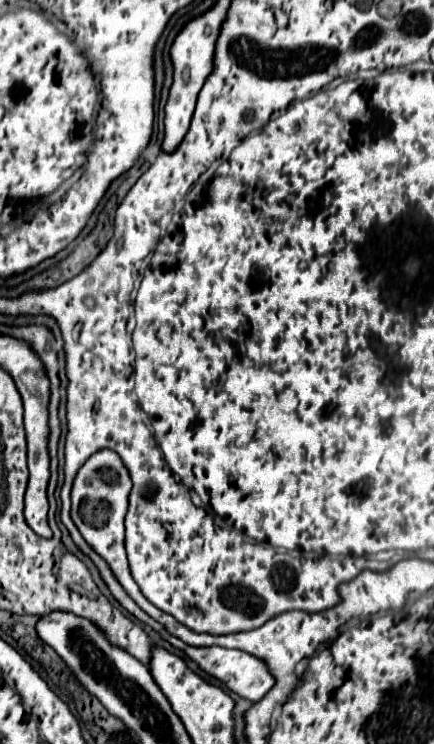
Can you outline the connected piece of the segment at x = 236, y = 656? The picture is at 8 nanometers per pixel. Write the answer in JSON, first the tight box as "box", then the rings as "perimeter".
{"box":[114,594,274,702],"perimeter":[[[126,594],[126,596],[114,596],[114,598],[116,598],[116,600],[120,602],[120,606],[126,608],[132,616],[136,616],[140,622],[152,626],[152,628],[154,628],[166,642],[170,642],[174,648],[182,650],[190,660],[194,660],[194,662],[200,666],[200,670],[204,670],[206,674],[210,674],[210,676],[214,676],[216,680],[220,680],[222,684],[226,684],[226,688],[228,688],[230,692],[242,696],[242,698],[246,698],[246,700],[250,700],[250,702],[258,702],[258,700],[260,700],[260,698],[274,686],[274,678],[272,678],[272,674],[266,670],[266,666],[264,666],[258,658],[248,656],[248,654],[242,652],[242,650],[226,650],[226,648],[214,648],[214,646],[210,646],[210,648],[194,648],[194,646],[182,644],[182,640],[170,636],[170,634],[162,628],[162,624],[156,624],[146,612],[142,612],[142,610],[136,606],[136,602],[134,602],[128,594]]]}

